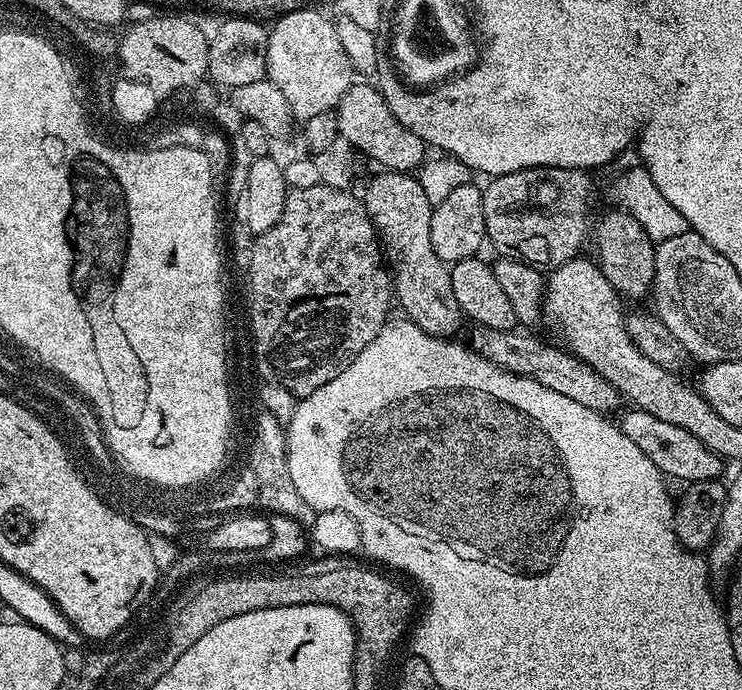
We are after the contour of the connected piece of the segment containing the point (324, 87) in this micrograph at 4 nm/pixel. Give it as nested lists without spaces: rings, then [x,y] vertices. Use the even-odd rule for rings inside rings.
[[[301,6],[273,24],[276,25],[271,25],[268,34],[266,76],[282,90],[293,117],[303,122],[314,118],[314,114],[333,111],[354,82],[352,63],[346,58],[346,50],[342,50],[342,42],[338,42],[335,23],[308,6]]]

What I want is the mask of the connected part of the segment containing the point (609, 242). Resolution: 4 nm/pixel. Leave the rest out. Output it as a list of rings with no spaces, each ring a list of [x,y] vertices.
[[[611,210],[596,224],[596,252],[602,274],[625,301],[640,300],[652,291],[656,244],[629,212]]]

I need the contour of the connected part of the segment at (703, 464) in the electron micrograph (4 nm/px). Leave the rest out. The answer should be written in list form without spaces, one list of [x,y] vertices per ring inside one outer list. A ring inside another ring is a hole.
[[[635,406],[627,409],[629,412],[621,411],[618,416],[618,423],[622,434],[658,466],[658,470],[666,478],[673,480],[684,480],[688,484],[702,482],[703,480],[717,479],[720,471],[726,468],[725,461],[720,459],[718,454],[714,454],[690,430],[682,430],[682,426],[673,426],[670,422],[662,422],[662,418],[654,418],[654,414],[646,414],[641,408]]]

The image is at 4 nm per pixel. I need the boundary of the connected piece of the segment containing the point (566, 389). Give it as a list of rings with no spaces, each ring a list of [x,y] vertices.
[[[479,326],[471,330],[473,331],[472,341],[470,341],[472,351],[491,364],[496,364],[519,376],[534,378],[534,382],[542,382],[542,386],[550,386],[550,390],[574,402],[579,402],[595,412],[612,414],[612,411],[615,413],[621,407],[619,406],[622,404],[620,391],[610,386],[610,382],[606,382],[606,378],[593,370],[586,361],[573,356],[563,347],[554,348],[536,336],[523,336],[520,330],[503,332]]]

